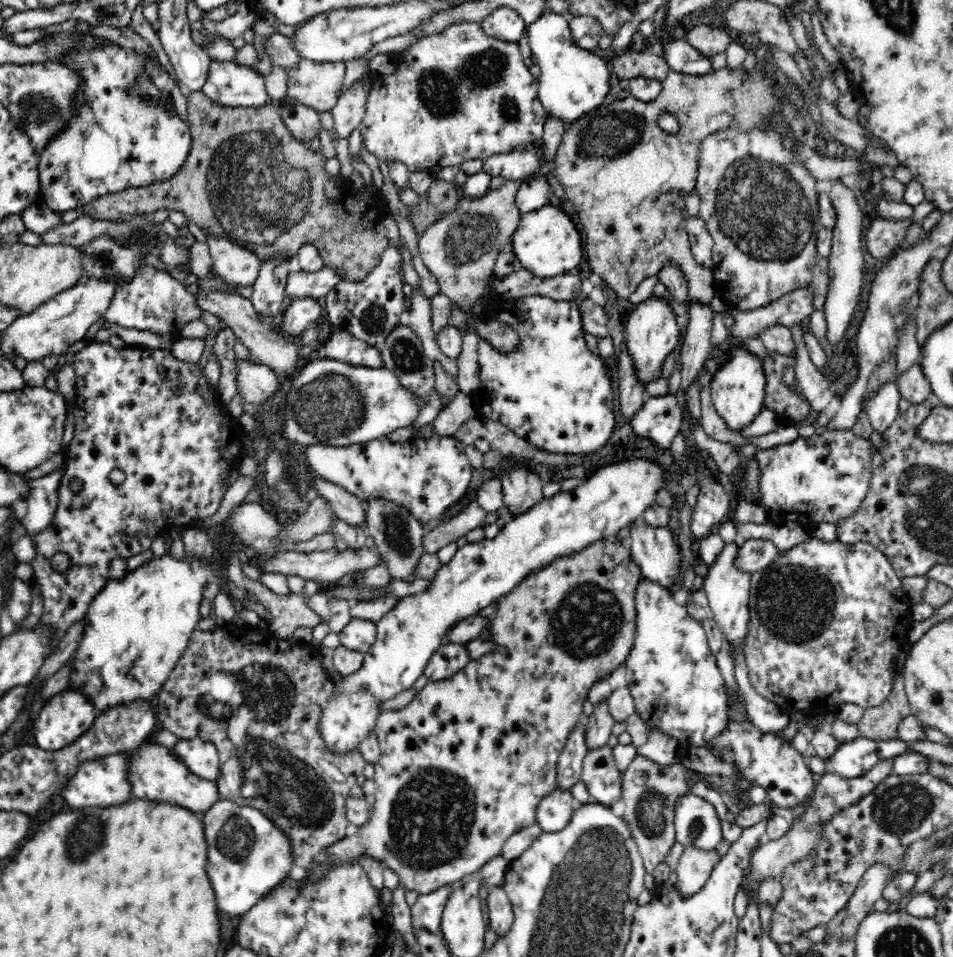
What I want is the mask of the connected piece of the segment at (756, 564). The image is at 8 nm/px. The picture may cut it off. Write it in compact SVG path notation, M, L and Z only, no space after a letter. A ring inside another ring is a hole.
M749 538L739 546L735 557L735 566L748 573L763 570L781 554L772 542Z

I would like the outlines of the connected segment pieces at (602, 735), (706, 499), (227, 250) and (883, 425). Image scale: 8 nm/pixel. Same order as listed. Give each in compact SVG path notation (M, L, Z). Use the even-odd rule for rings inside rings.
M607 697L594 703L592 714L587 716L586 742L589 750L600 748L608 744L608 738L613 733L616 724L614 717L610 714Z
M717 481L701 486L697 502L692 506L690 528L691 539L704 538L710 535L710 530L727 518L732 505L730 497L724 492Z
M207 237L213 270L225 280L240 286L253 286L263 261L250 247L233 243L228 237Z
M894 381L884 382L878 390L870 396L862 396L862 409L870 420L870 425L875 431L882 433L896 420L898 416L898 402L900 393Z

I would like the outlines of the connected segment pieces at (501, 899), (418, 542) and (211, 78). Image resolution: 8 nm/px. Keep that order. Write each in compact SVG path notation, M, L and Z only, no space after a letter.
M502 884L488 887L485 900L488 906L489 926L497 932L497 936L506 934L512 926L514 915L512 915L512 907Z
M373 497L364 501L365 523L364 529L367 536L372 536L376 542L376 548L380 551L383 562L389 568L391 578L412 582L414 576L412 570L416 568L420 556L425 553L423 541L426 527L421 524L408 509L394 503L394 501L382 497Z
M234 61L212 62L201 91L213 103L228 107L262 106L271 101L266 91L266 78L255 66L243 66Z

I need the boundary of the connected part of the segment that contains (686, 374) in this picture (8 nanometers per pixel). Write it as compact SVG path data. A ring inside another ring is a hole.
M691 304L687 320L688 330L681 347L681 382L674 393L676 403L682 412L688 404L690 387L694 384L710 352L710 332L713 332L712 311L710 305Z

